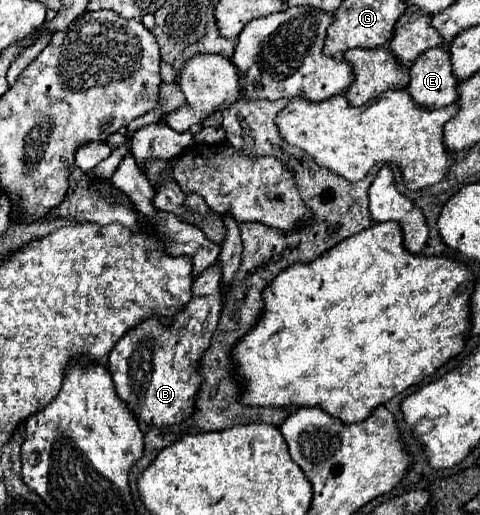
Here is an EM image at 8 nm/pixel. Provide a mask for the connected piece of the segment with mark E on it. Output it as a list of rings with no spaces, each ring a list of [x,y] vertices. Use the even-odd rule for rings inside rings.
[[[431,48],[411,66],[411,80],[407,90],[417,106],[435,110],[457,102],[457,84],[459,80],[453,74],[449,50]]]

